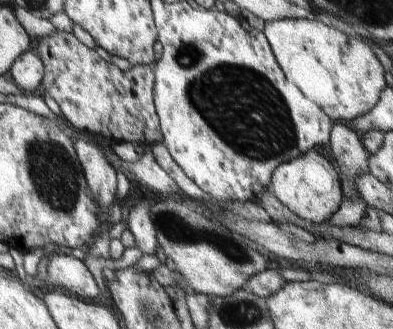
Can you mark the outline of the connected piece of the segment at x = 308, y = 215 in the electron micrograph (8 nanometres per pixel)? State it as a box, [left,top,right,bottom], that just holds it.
[270,150,344,224]

